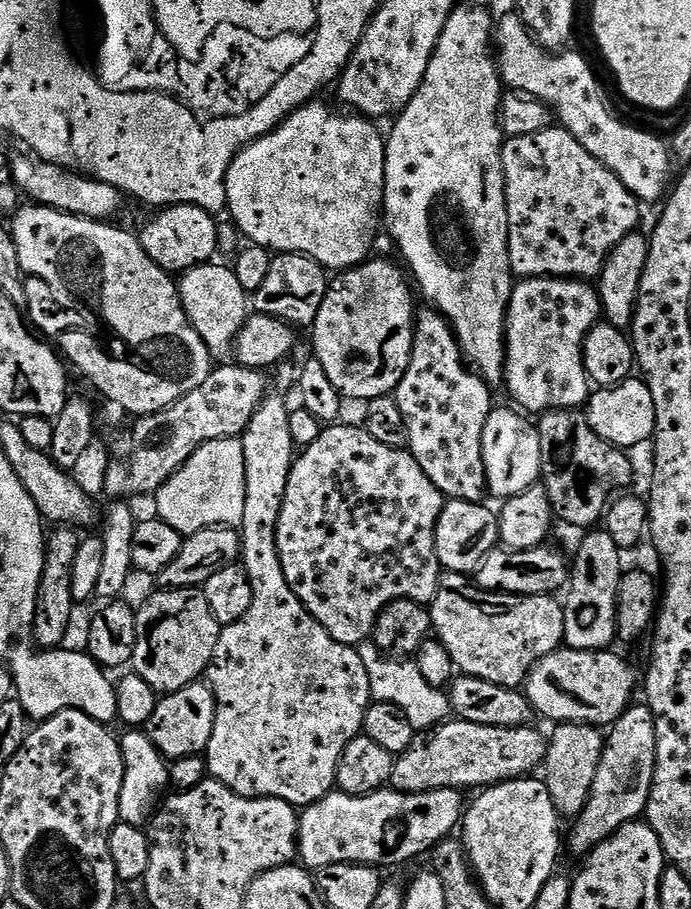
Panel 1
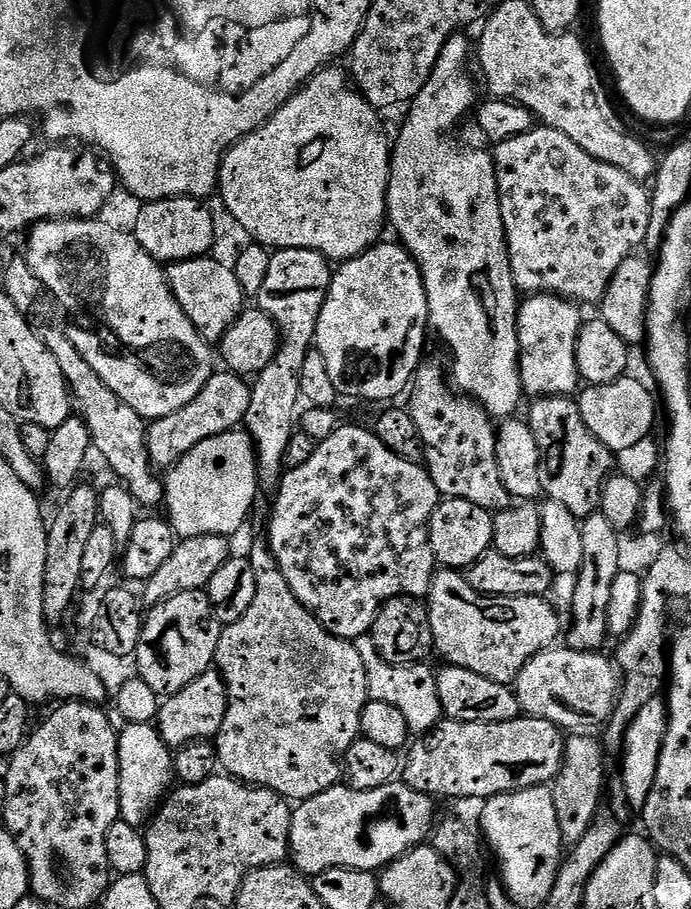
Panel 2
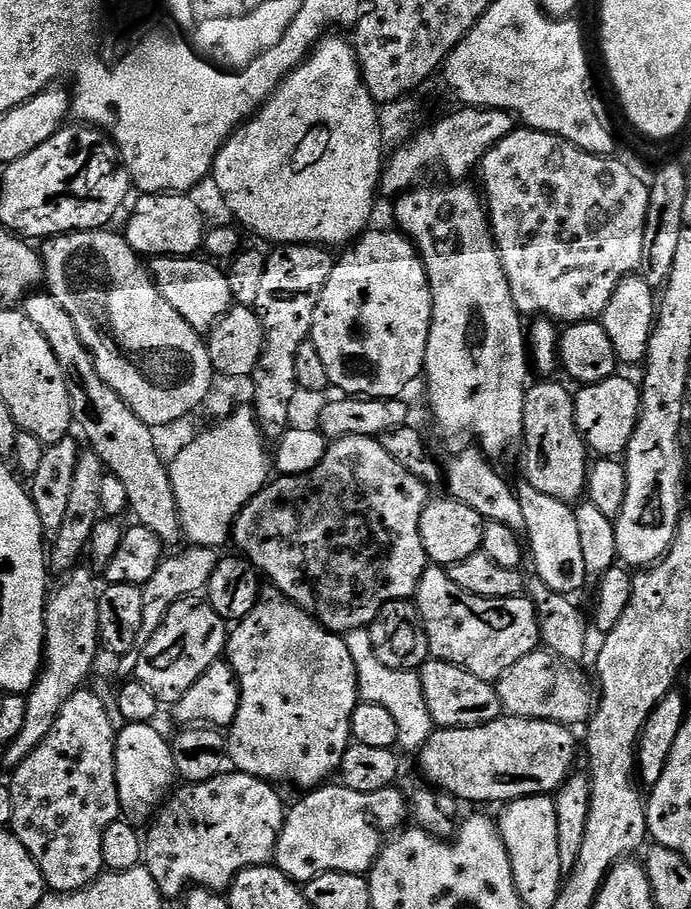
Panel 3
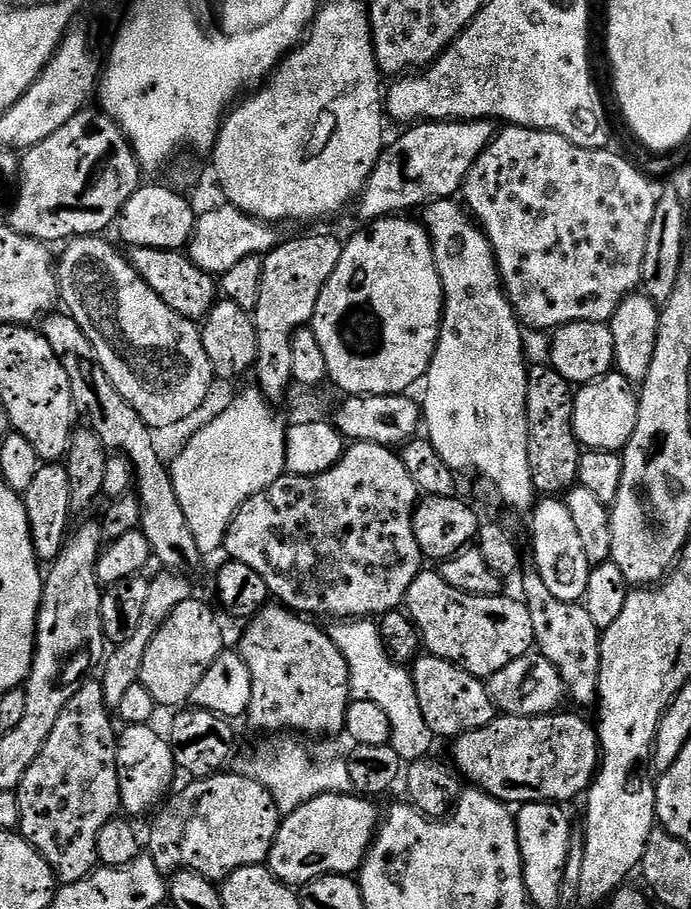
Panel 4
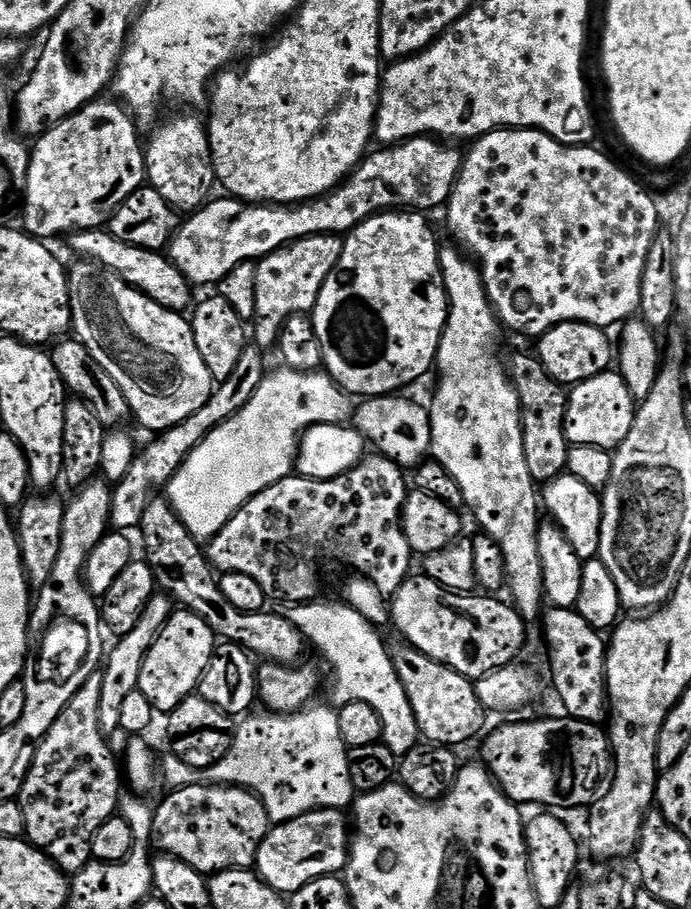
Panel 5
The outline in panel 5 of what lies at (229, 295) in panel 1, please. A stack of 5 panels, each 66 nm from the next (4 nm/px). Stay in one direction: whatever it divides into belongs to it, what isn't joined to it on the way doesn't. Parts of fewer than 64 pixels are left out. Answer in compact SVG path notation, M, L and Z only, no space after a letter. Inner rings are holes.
M95 228L74 231L71 233L70 239L72 239L72 248L77 252L75 254L77 257L101 264L102 267L118 274L118 278L122 278L130 287L137 288L142 294L146 294L151 300L158 302L158 306L181 314L187 313L193 307L193 285L188 283L182 270L178 270L178 266L174 266L163 251L135 248L114 238L111 231Z

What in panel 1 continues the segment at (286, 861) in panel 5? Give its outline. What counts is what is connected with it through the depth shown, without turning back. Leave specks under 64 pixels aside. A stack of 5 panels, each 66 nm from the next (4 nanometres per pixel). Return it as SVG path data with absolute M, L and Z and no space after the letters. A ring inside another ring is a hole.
M383 788L366 796L350 796L345 792L333 790L323 799L308 805L299 815L297 843L301 863L310 870L344 863L371 864L379 868L402 864L424 851L427 853L454 832L453 828L461 823L464 812L462 796L463 793L455 788L413 793Z

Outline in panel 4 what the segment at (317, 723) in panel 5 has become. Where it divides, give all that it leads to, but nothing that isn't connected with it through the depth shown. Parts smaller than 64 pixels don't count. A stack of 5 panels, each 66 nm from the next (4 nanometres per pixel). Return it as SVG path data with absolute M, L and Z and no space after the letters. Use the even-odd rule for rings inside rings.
M270 738L242 768L243 775L256 780L268 791L281 814L298 810L311 799L328 793L351 793L352 783L347 763L331 764L328 760L315 760L296 738ZM288 739L288 740L280 740Z

